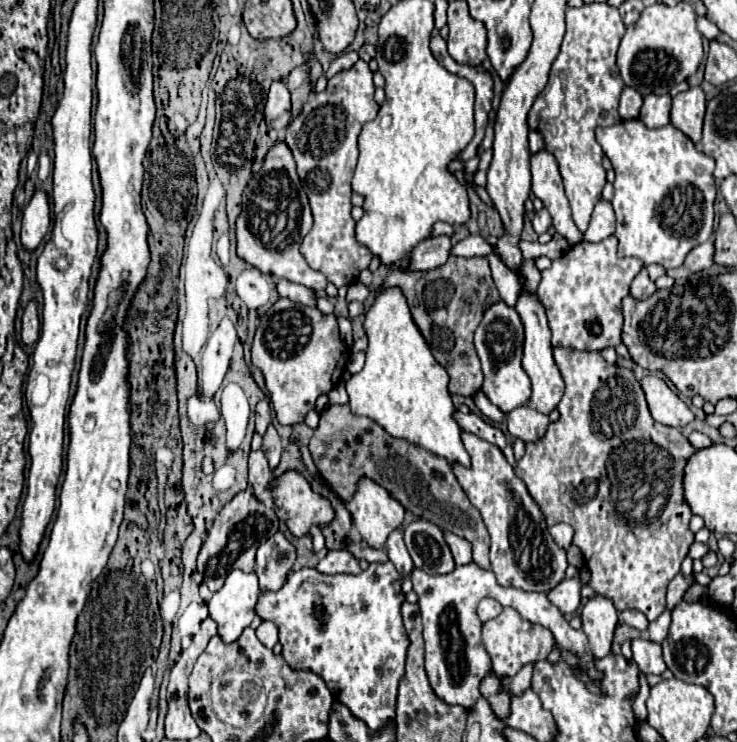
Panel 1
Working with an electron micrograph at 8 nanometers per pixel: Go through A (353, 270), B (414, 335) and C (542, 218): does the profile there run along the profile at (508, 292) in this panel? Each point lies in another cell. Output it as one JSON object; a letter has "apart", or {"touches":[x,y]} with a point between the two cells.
{"A":"apart","B":"apart","C":"apart"}

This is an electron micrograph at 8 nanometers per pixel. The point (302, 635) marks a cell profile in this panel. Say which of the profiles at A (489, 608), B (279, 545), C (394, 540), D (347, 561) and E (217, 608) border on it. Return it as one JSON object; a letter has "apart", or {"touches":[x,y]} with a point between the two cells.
{"A":"apart","B":{"touches":[278,588]},"C":{"touches":[395,568]},"D":{"touches":[333,574]},"E":{"touches":[256,602]}}

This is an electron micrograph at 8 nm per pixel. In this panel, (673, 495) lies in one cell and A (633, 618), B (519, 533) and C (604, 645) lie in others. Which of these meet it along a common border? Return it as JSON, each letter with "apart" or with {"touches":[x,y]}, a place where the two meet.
{"A":{"touches":[636,609]},"B":{"touches":[531,496]},"C":{"touches":[610,601]}}

